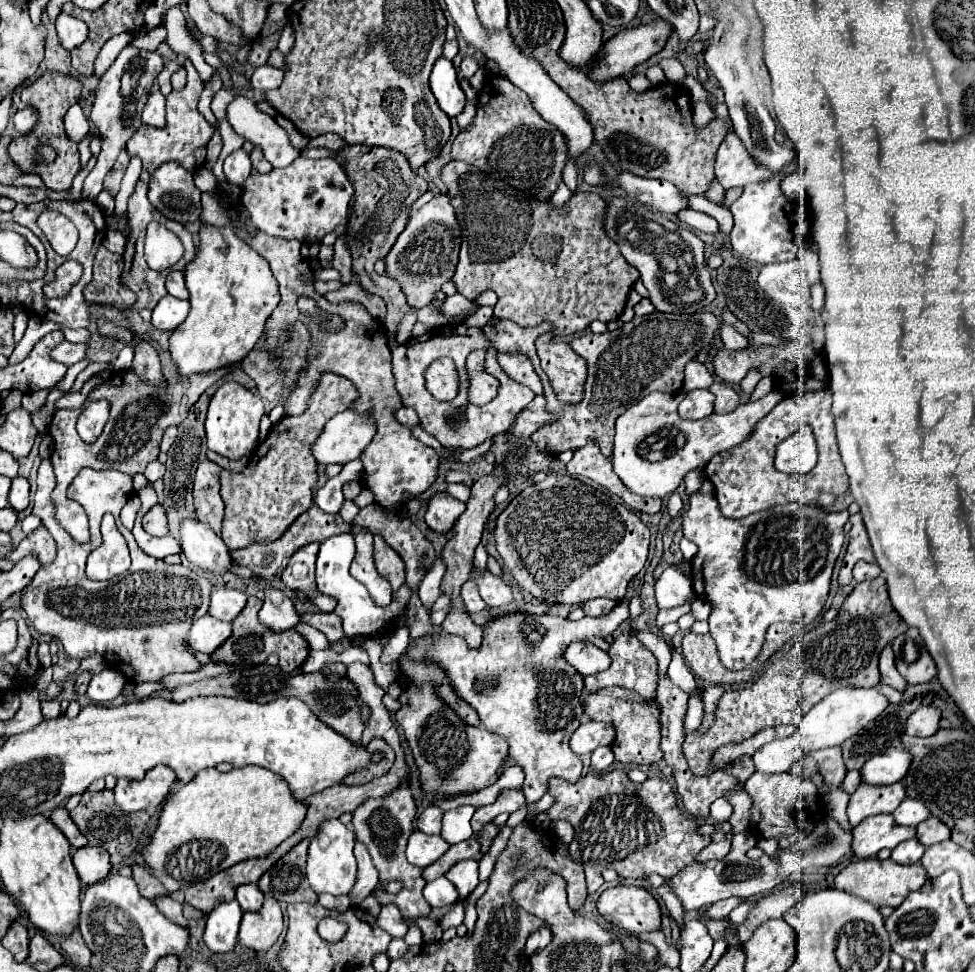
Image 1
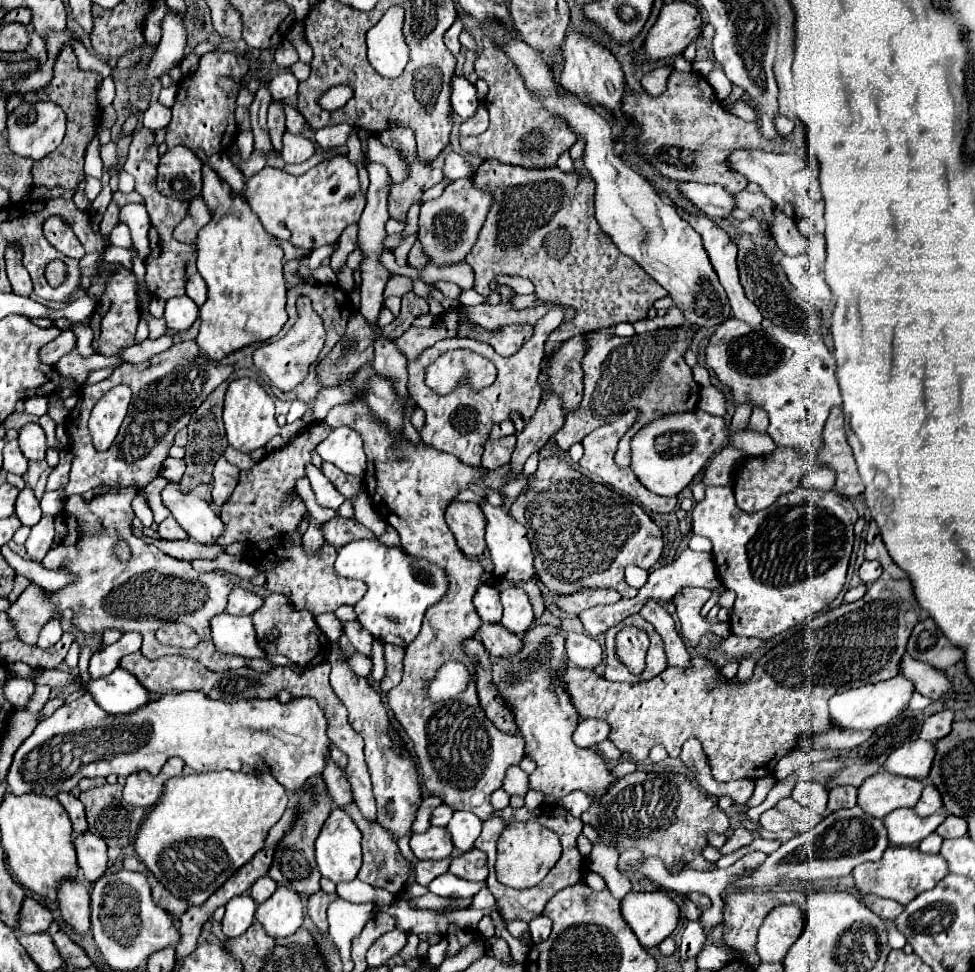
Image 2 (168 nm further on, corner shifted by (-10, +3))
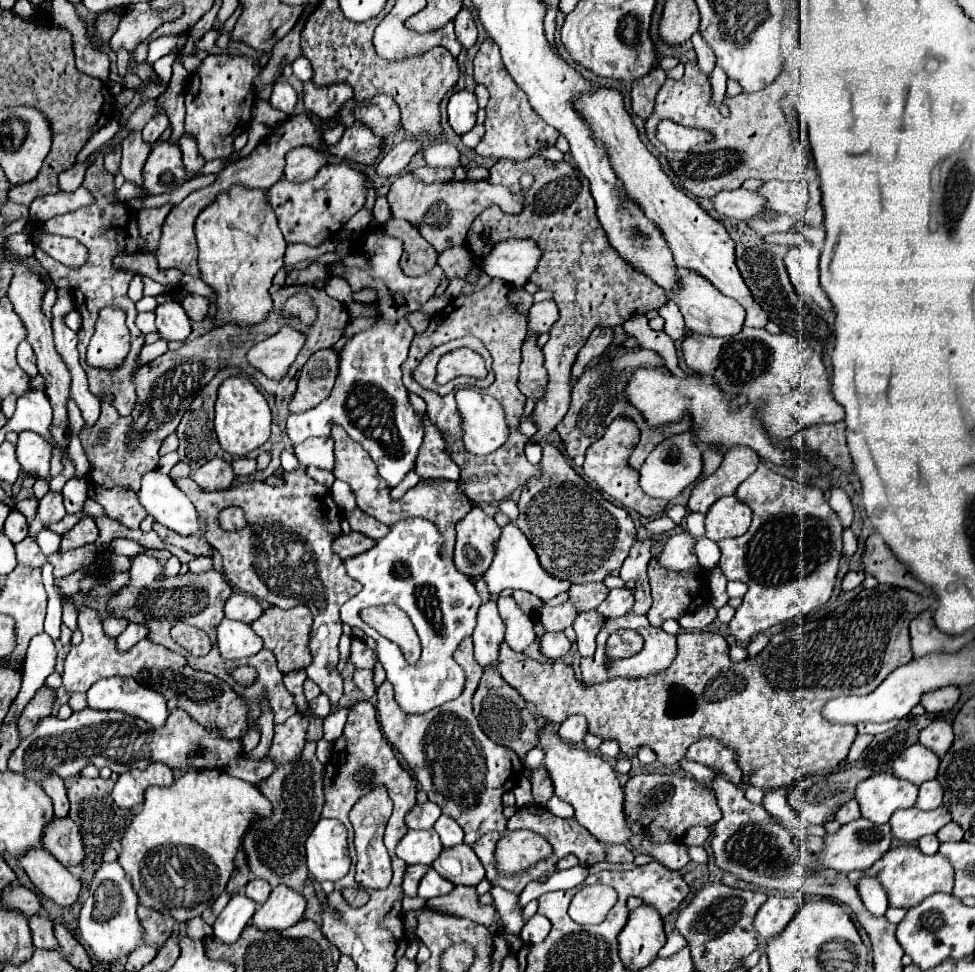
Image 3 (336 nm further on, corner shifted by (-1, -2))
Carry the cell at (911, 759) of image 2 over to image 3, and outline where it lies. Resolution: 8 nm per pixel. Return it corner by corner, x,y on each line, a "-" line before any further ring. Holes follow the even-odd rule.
921,744
909,746
899,758
893,762
893,774
901,780
909,780
915,786
921,786
927,780
935,778
935,770
939,768
939,756

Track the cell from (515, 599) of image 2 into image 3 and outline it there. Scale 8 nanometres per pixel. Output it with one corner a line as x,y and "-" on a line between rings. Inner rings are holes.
501,596
497,600
497,606
499,606
499,616
505,624
505,642
515,652
523,652
535,640
531,616
523,614
511,596

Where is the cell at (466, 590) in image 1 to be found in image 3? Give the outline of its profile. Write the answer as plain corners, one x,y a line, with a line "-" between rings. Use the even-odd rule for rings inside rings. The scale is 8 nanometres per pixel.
489,600
477,612
477,626
473,630
475,660
481,666
497,666
499,642
503,642
503,620
497,612
497,602

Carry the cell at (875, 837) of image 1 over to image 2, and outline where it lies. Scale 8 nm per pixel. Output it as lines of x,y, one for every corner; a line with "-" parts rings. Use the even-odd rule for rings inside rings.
896,809
888,817
884,817
884,825
888,829
888,839
892,845
916,847
924,837
934,833
946,817
946,811
934,813
930,817
920,817
914,809

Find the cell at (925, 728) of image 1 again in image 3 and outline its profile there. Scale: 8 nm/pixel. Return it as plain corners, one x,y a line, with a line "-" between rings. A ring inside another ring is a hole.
943,718
931,722
927,728
921,730
919,742
921,742
925,748
933,750
937,756
943,756
943,754
949,750
951,742
953,742
951,724
949,724
947,720
943,720

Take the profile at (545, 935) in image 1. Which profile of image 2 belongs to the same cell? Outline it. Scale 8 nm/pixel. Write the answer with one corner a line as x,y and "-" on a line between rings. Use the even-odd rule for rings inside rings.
540,915
540,917
536,917
536,919
530,921
530,933
532,933
532,941
534,943
546,941
548,935
550,935
550,931
552,931
552,921
548,917

